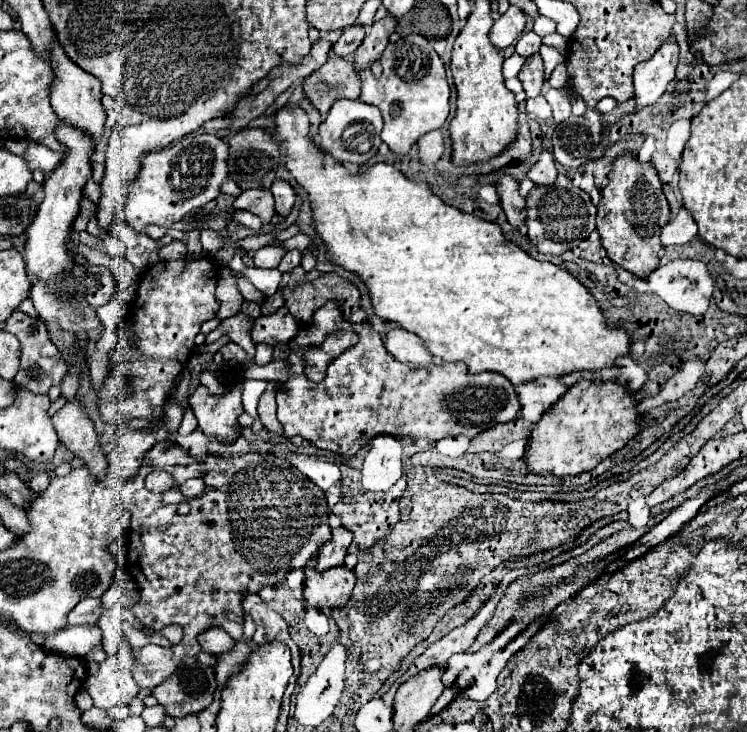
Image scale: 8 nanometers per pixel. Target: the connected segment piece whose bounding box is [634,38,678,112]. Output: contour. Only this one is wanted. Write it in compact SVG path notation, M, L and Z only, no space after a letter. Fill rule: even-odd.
M670 38L658 48L658 52L650 60L640 62L634 68L634 100L636 100L634 112L654 104L666 92L668 84L674 80L676 64L678 64L678 46Z

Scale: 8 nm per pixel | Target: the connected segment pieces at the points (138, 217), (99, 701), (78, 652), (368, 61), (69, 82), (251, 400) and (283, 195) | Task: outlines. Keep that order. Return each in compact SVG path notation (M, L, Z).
M188 134L176 144L154 150L144 156L138 180L132 184L128 206L124 210L126 222L138 232L146 234L146 224L172 228L190 210L204 206L220 194L220 184L228 178L228 144L216 134Z
M126 638L120 642L116 656L98 664L98 672L86 676L82 688L90 694L96 708L110 710L116 704L126 704L138 694L138 686L132 678L132 654Z
M92 624L92 626L70 626L54 636L46 636L44 648L48 648L50 652L60 652L64 656L84 658L100 644L102 630L98 628L98 624Z
M386 16L378 22L374 22L364 38L364 42L358 46L358 50L354 52L354 64L356 64L356 72L364 74L364 70L368 70L374 62L380 60L390 34L396 28L396 18Z
M54 42L50 48L50 64L54 68L54 82L50 88L50 102L52 102L54 112L58 114L62 122L86 132L94 140L94 146L100 144L102 134L104 134L104 122L106 122L106 112L100 102L102 98L100 80L96 80L96 76L78 68L72 60L68 60L66 52L60 48L58 42Z
M238 378L242 386L242 404L244 411L253 418L258 418L257 405L262 392L266 390L266 380Z
M276 180L272 184L270 192L272 192L274 200L276 200L276 214L278 216L288 216L294 202L296 202L296 194L294 194L292 186L288 182L284 182L284 180Z

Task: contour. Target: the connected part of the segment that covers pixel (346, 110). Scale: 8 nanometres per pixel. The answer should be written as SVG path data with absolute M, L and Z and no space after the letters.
M336 100L328 112L328 118L320 124L320 148L332 154L340 162L366 162L364 158L374 152L376 142L380 142L382 114L376 106L364 104L362 100Z

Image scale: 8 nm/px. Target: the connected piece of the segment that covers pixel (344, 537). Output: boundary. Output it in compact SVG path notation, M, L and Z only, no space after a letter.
M346 528L332 530L332 538L322 544L318 552L318 564L316 568L332 568L336 564L344 564L346 550L352 542L352 532Z

